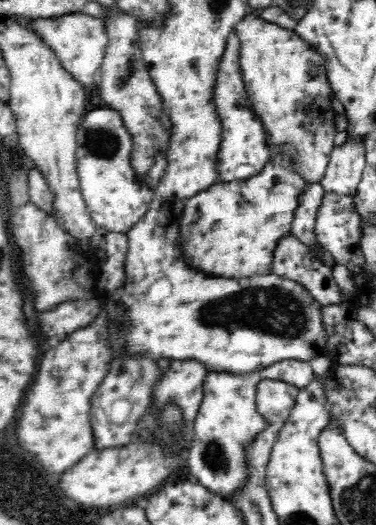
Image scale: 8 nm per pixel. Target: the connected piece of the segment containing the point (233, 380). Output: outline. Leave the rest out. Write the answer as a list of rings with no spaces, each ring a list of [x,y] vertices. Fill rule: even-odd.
[[[292,359],[277,362],[250,375],[210,372],[205,382],[205,398],[193,422],[195,433],[185,476],[227,501],[234,500],[234,496],[249,484],[252,472],[249,447],[269,424],[256,404],[258,383],[267,379],[278,380],[301,389],[317,378],[310,363]]]

